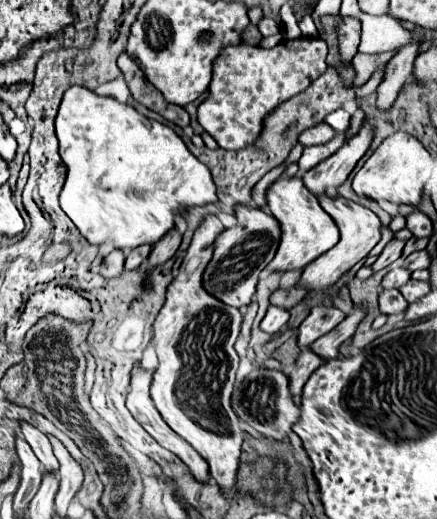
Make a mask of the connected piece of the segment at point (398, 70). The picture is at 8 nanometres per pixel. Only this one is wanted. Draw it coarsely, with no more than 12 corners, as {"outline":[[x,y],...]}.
{"outline":[[418,44],[398,50],[376,90],[376,108],[390,110],[412,76]]}

